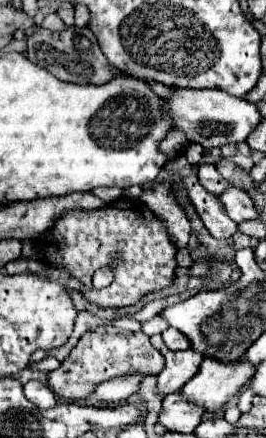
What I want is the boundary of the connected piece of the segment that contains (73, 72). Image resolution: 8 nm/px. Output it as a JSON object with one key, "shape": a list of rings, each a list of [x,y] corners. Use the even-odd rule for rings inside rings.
{"shape":[[[41,27],[33,35],[27,37],[27,57],[35,65],[47,69],[49,73],[53,73],[55,77],[59,77],[63,81],[101,85],[103,81],[109,81],[113,77],[113,73],[111,73],[113,69],[111,69],[109,61],[101,53],[95,35],[87,27],[83,27],[83,29],[67,27],[63,31],[49,31],[49,29]]]}

